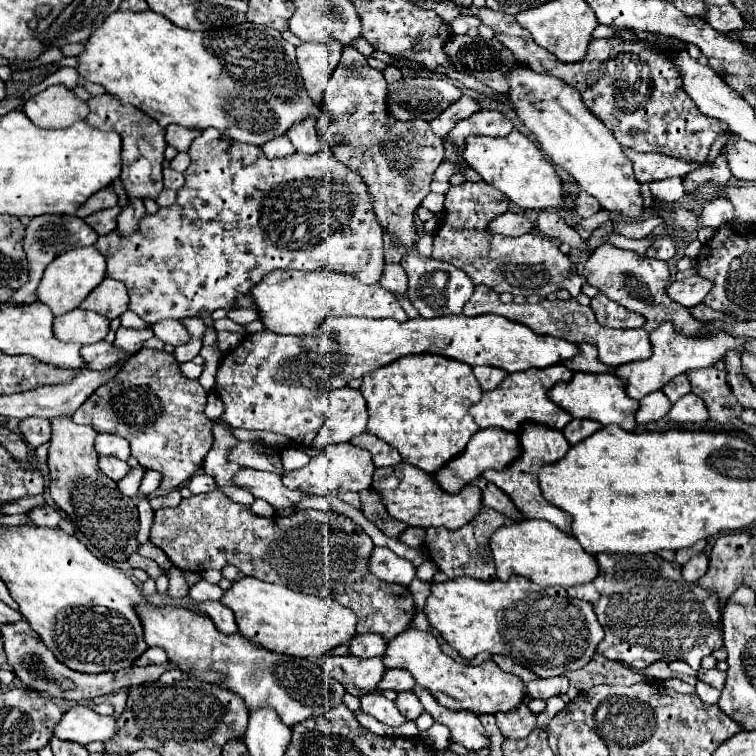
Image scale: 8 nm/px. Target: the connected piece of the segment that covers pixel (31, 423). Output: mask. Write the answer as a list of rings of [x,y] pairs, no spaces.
[[[46,418],[22,420],[20,430],[32,448],[38,448],[40,444],[48,442],[52,436],[52,426],[50,426],[50,420],[46,420]]]

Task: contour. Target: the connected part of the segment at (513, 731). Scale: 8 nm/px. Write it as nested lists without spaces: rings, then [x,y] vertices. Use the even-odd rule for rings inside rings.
[[[526,702],[520,704],[516,712],[508,712],[508,714],[500,712],[496,720],[498,720],[498,728],[506,738],[524,738],[536,728],[536,714],[526,706]]]

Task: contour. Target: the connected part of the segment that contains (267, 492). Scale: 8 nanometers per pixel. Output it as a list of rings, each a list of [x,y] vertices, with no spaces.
[[[242,468],[236,474],[236,484],[240,484],[242,488],[248,488],[248,492],[252,492],[254,498],[266,500],[276,510],[284,510],[284,508],[294,510],[298,500],[310,496],[310,494],[304,494],[304,492],[288,490],[282,484],[282,476],[278,476],[278,474],[260,472],[260,470],[248,470],[248,468]]]

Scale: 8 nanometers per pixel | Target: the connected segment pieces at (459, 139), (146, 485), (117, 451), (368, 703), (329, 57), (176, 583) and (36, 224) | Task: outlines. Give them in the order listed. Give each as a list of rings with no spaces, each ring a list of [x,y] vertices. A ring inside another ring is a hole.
[[[478,110],[470,118],[460,120],[448,134],[448,138],[452,138],[462,150],[468,136],[508,136],[512,130],[514,126],[510,118],[506,118],[502,112]]]
[[[148,470],[146,476],[144,476],[144,480],[142,480],[142,484],[140,484],[140,492],[142,492],[144,496],[150,496],[154,490],[158,490],[160,480],[162,480],[160,472],[152,472],[152,470]]]
[[[98,434],[96,452],[98,456],[116,456],[120,460],[126,460],[130,456],[130,446],[128,446],[128,440],[116,434]]]
[[[378,692],[368,694],[368,696],[362,696],[362,698],[360,698],[360,704],[362,704],[362,706],[360,706],[362,712],[374,716],[376,720],[380,720],[380,722],[384,722],[384,724],[388,724],[388,726],[392,726],[392,728],[402,726],[404,722],[408,722],[408,720],[404,720],[404,716],[398,712],[396,704],[394,704],[392,700],[388,700],[388,698],[384,698],[384,696],[378,694]]]
[[[328,40],[326,44],[304,42],[296,48],[296,60],[304,82],[304,90],[318,108],[320,104],[324,104],[324,88],[338,66],[340,54],[342,46],[336,40]]]
[[[172,568],[170,572],[166,572],[166,576],[168,576],[168,596],[172,596],[172,598],[176,598],[176,600],[188,596],[188,588],[190,588],[190,586],[188,586],[182,570]]]
[[[46,214],[46,216],[36,216],[30,220],[28,228],[26,228],[26,238],[24,238],[24,250],[26,250],[26,258],[30,262],[30,282],[16,290],[16,294],[12,296],[12,302],[36,302],[36,286],[44,274],[44,268],[60,254],[66,252],[70,248],[76,246],[92,246],[98,240],[98,234],[78,216],[56,216],[56,214]]]

